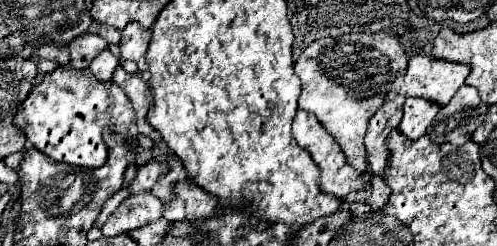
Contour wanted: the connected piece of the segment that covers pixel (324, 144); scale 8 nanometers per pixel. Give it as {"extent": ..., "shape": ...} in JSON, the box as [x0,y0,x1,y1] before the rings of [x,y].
{"extent":[292,110,370,204],"shape":[[[298,110],[294,124],[292,124],[292,136],[298,142],[298,146],[302,146],[304,150],[310,152],[312,160],[316,162],[316,166],[320,168],[320,190],[326,194],[332,194],[336,198],[340,198],[342,204],[352,204],[352,202],[366,202],[370,198],[370,182],[364,182],[362,174],[356,172],[352,166],[346,164],[344,154],[340,150],[340,146],[336,144],[336,140],[324,130],[322,124],[318,124],[316,116],[312,116],[310,112]]]}

